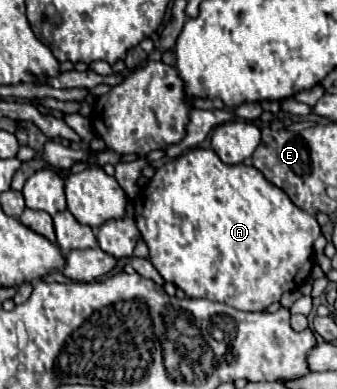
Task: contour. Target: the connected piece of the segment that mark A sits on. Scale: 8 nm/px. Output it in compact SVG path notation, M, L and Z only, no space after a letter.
M191 149L185 155L181 155L179 159L165 163L165 167L161 171L157 171L153 175L153 179L149 181L149 185L141 191L141 195L135 201L135 223L137 229L141 231L143 241L149 247L151 253L151 263L153 267L163 275L165 281L175 283L179 289L183 289L187 293L187 297L195 297L195 299L209 299L209 301L219 301L225 305L231 305L239 311L263 311L265 307L269 307L271 303L279 301L283 295L283 287L285 289L295 289L297 285L301 285L311 271L311 255L313 255L313 241L321 235L321 227L317 223L317 219L309 213L305 213L303 209L299 209L297 205L291 203L291 199L277 189L275 185L271 185L255 167L247 167L247 165L225 165L217 153L213 149Z

